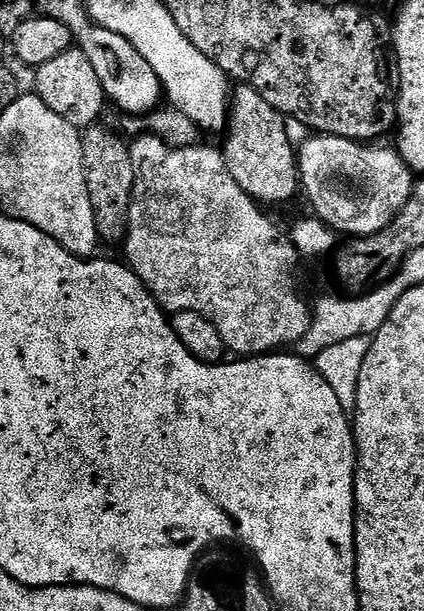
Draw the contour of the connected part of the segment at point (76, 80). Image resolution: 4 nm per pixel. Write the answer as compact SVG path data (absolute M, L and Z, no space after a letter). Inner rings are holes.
M77 46L52 58L52 62L42 64L33 75L33 91L44 102L44 106L48 106L48 110L56 110L56 114L60 114L64 122L76 129L85 130L93 128L103 119L102 111L108 108L106 91L104 86L100 86L100 78L96 78L96 70L92 70L92 62L84 58Z

